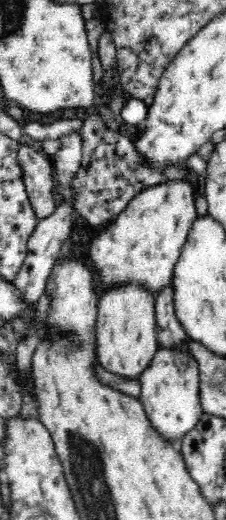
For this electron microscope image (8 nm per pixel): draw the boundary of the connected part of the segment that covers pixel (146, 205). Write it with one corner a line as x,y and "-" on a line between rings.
197,177
167,179
145,187
127,208
96,236
87,250
88,260
99,274
101,289
113,283
145,283
155,296
171,282
174,266
197,220
195,194
201,189

